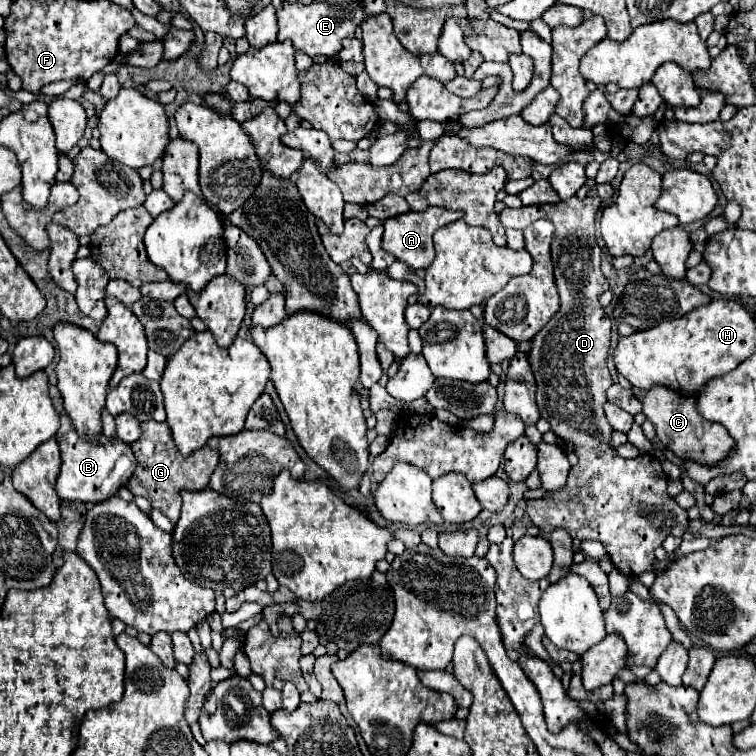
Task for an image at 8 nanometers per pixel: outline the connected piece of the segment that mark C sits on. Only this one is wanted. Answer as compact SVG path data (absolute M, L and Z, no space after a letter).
M653 385L649 393L637 393L637 389L631 391L643 403L643 415L655 425L661 443L667 449L671 449L677 457L691 457L701 463L713 465L725 459L727 453L731 451L733 447L731 435L719 423L707 421L699 415L699 411L695 409L695 397L681 397L679 393L673 393L673 389L665 389L665 385Z

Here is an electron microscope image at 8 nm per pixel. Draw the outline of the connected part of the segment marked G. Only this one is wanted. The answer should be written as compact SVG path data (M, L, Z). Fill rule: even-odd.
M157 421L141 423L141 437L135 443L131 443L131 449L137 457L137 469L125 487L133 495L149 499L153 509L159 509L173 523L179 521L179 511L181 511L179 491L181 489L191 489L191 491L205 489L209 485L211 473L215 471L215 467L219 463L219 453L215 449L211 449L209 445L193 451L189 457L183 457L173 443L169 425L157 423Z

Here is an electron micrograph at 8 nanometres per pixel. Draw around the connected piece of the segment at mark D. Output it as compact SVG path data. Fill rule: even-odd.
M577 195L569 197L567 201L551 203L551 205L533 205L521 209L505 207L499 215L501 223L511 229L525 229L537 219L549 219L555 225L555 235L551 243L551 257L555 265L555 283L559 289L561 309L551 317L551 321L533 337L529 343L529 365L533 369L537 381L537 405L541 417L549 421L551 431L561 437L563 441L575 443L575 453L579 463L571 467L567 485L559 491L547 493L545 499L527 501L527 515L535 527L549 533L555 527L563 527L571 537L585 541L597 539L605 545L613 565L625 575L641 575L645 571L655 571L655 549L661 547L665 537L675 535L681 537L687 531L687 511L677 505L677 501L667 493L667 475L661 469L661 463L655 455L640 454L633 459L619 457L615 447L609 443L613 427L609 425L603 405L607 403L607 389L611 387L613 379L607 369L607 351L609 351L609 337L611 337L611 321L605 315L603 307L599 305L599 295L609 289L607 279L601 273L601 247L597 245L595 237L595 215L601 207L599 197L585 197L579 199Z

